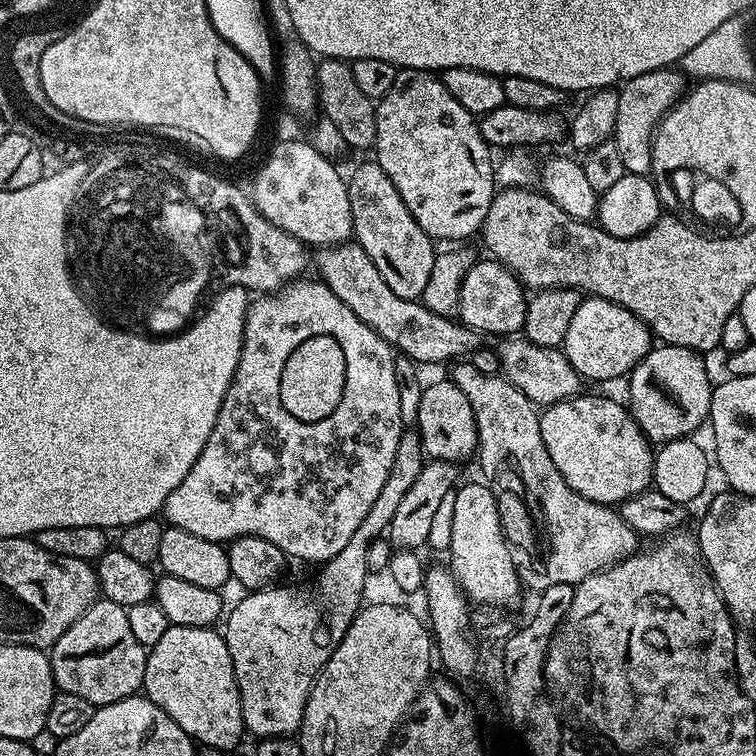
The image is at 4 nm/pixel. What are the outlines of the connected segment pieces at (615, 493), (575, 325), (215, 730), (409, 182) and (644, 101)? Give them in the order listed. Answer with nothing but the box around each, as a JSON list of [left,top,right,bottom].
[[540,394,653,506],[562,296,654,381],[143,624,245,748],[374,68,498,242],[614,67,686,176]]

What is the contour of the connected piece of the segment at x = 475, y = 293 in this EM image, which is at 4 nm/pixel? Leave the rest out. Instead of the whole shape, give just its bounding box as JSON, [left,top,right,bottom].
[459,258,529,338]

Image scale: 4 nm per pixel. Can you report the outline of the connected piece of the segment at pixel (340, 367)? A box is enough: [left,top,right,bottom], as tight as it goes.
[282,336,348,420]

